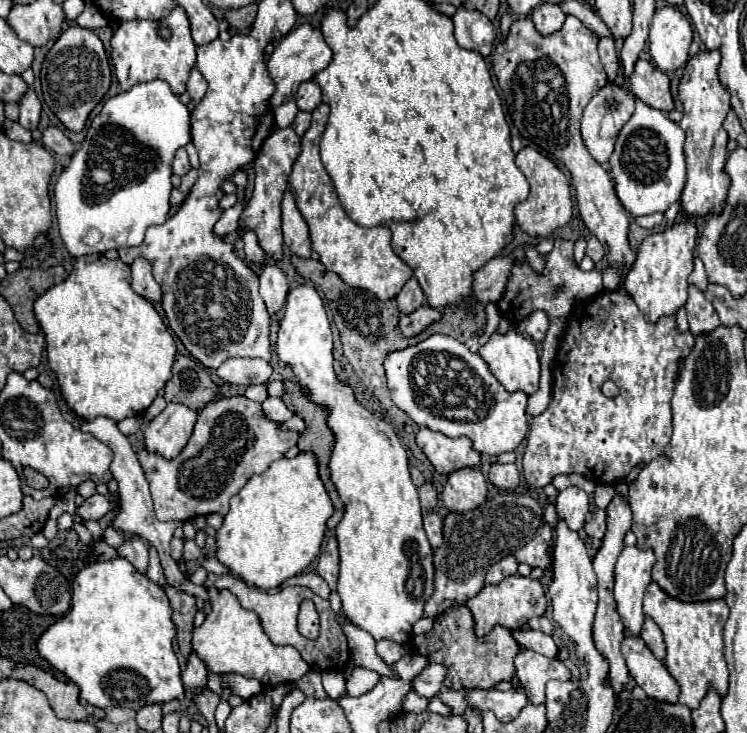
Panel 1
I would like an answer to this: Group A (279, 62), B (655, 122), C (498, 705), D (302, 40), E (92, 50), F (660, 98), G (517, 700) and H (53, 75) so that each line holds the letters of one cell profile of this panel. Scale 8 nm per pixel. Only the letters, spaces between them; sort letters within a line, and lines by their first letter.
A D
B
C G
E H
F

